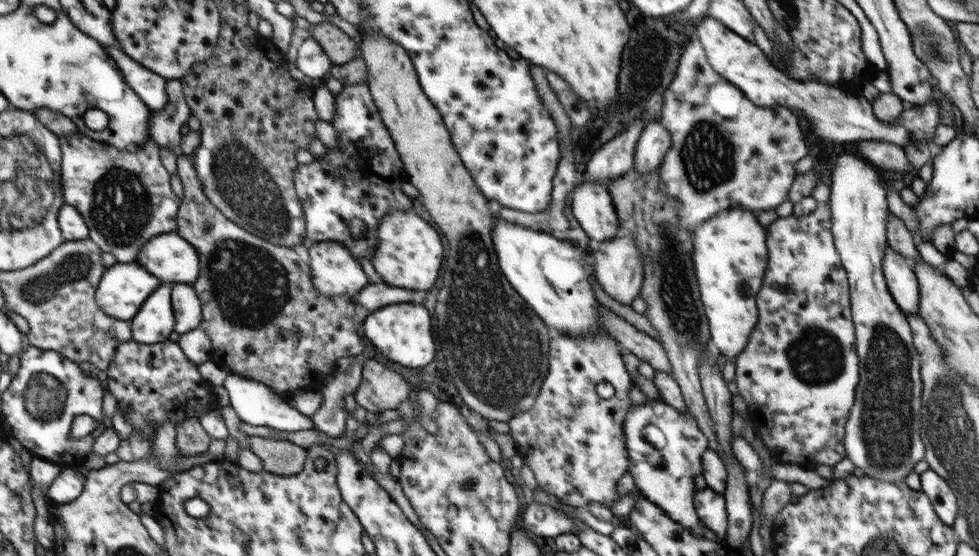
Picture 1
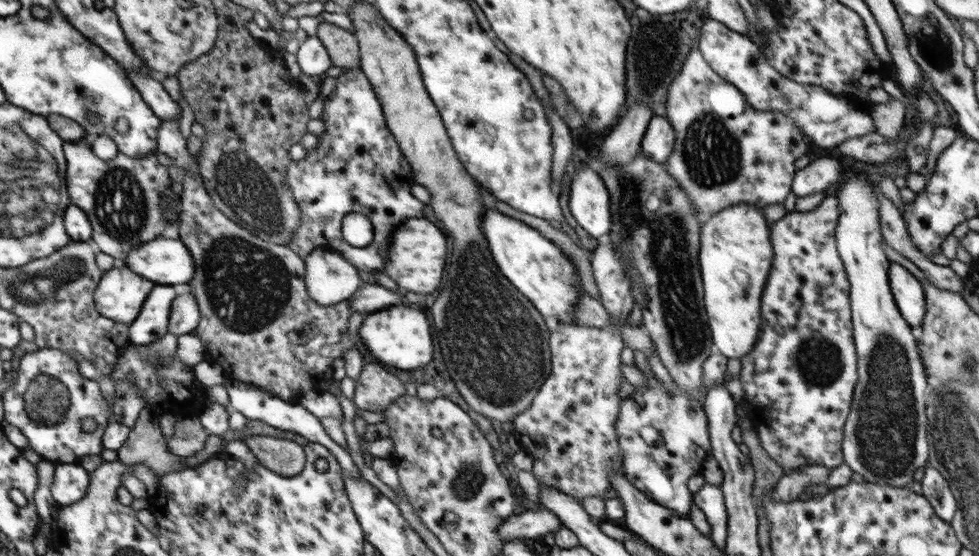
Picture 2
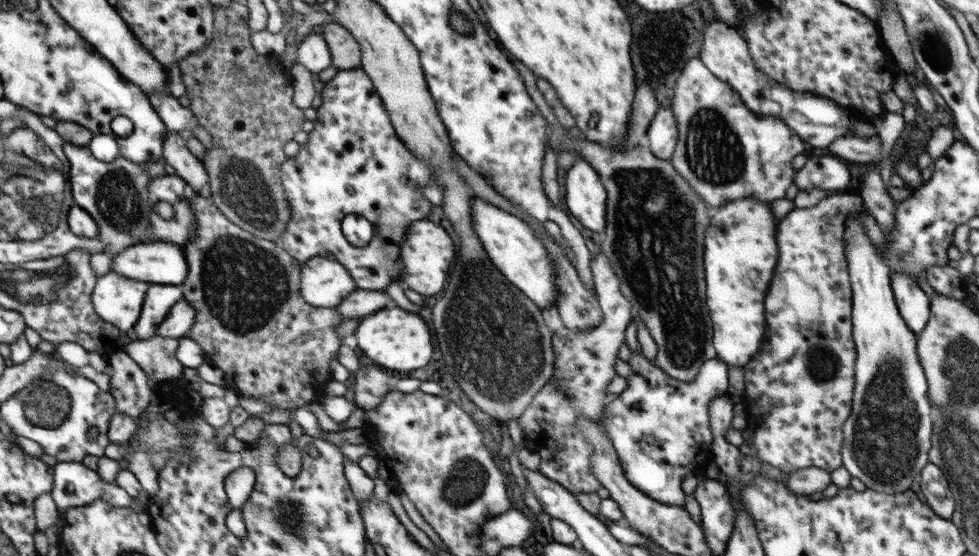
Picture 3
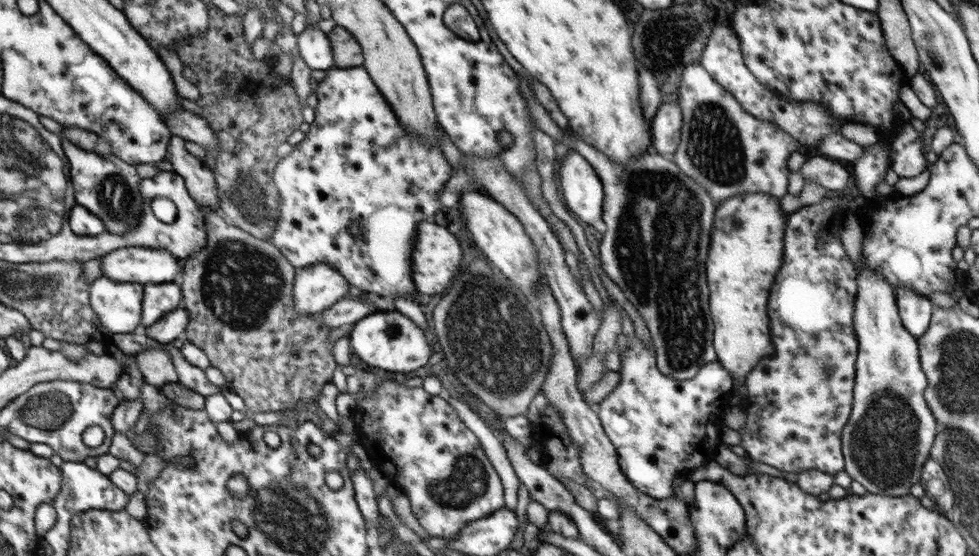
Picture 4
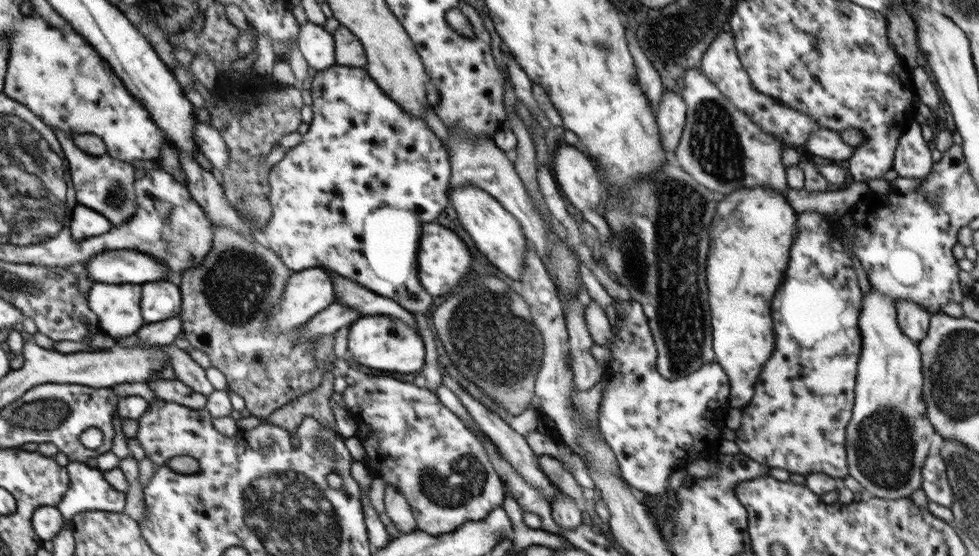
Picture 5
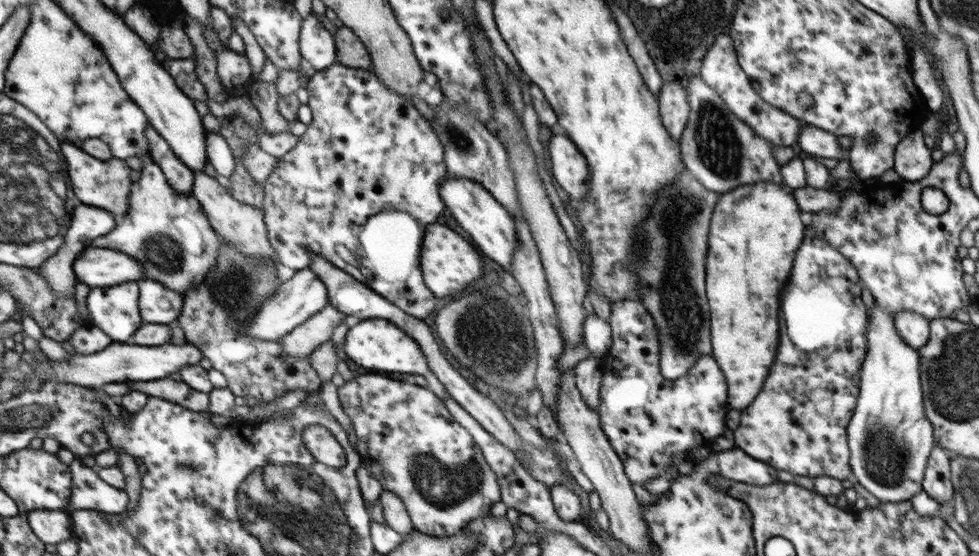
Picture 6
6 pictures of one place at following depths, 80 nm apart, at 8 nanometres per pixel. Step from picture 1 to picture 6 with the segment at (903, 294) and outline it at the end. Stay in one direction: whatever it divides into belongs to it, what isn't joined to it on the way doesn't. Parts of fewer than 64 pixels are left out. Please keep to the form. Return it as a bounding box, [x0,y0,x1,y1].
[894,310,929,351]

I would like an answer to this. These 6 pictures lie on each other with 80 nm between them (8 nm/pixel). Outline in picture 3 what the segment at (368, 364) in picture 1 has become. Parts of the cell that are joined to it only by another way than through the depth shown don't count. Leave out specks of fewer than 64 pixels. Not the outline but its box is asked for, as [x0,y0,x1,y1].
[354,366,388,411]

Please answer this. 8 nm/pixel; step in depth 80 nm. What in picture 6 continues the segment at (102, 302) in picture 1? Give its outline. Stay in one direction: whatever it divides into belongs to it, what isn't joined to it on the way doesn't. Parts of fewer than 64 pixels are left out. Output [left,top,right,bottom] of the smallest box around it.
[86,283,140,343]

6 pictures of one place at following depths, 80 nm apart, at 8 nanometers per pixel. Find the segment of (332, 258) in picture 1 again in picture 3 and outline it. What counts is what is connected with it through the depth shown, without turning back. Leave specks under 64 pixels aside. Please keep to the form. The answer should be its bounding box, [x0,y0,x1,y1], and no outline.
[300,256,357,308]

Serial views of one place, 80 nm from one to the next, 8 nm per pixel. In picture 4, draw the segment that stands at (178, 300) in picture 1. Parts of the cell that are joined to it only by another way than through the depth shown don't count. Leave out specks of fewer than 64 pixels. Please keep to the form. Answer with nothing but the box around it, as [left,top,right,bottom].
[145,306,188,344]

